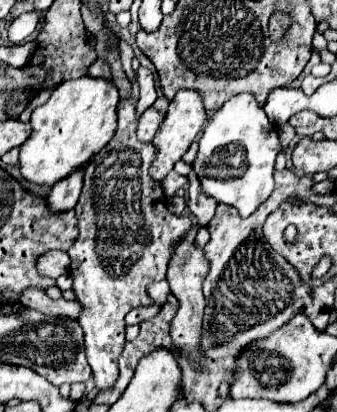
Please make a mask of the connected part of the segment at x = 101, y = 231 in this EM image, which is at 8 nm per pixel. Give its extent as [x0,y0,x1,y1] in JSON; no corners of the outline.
[67,98,191,390]

